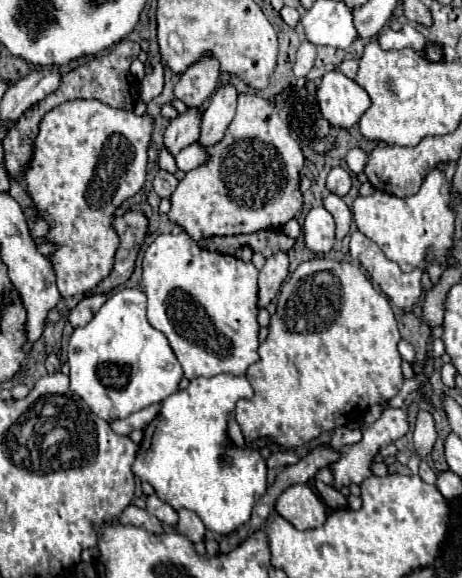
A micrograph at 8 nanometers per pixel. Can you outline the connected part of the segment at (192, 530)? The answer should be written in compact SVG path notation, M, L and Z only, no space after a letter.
M178 509L178 525L176 525L176 529L178 529L178 533L186 535L194 543L202 541L204 533L206 533L206 527L204 527L202 519L190 509Z

